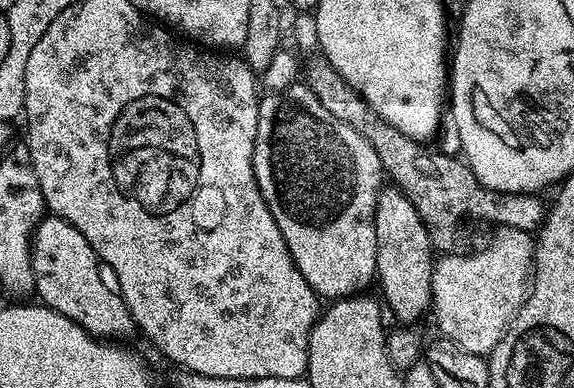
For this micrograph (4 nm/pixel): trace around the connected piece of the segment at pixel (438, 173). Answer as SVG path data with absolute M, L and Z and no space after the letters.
M321 54L312 55L305 64L305 83L313 90L321 106L333 118L352 126L377 151L384 175L406 195L425 222L430 244L441 254L454 253L459 244L459 226L465 217L485 220L490 226L536 231L546 217L546 205L534 193L499 192L487 188L473 174L465 160L442 150L429 150L424 143L409 138L379 117L371 106L335 70Z

